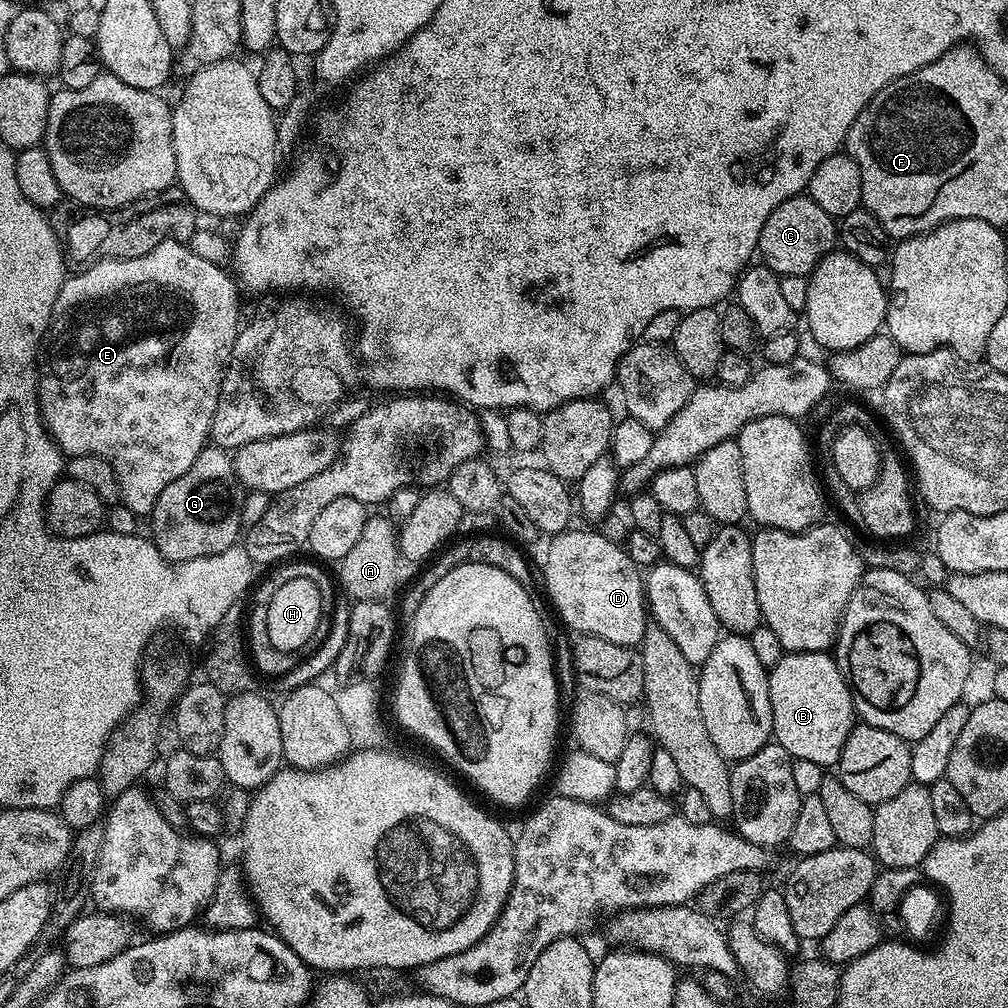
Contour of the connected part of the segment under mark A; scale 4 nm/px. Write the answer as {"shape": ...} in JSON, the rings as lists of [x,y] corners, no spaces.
{"shape":[[[384,514],[369,515],[361,537],[358,538],[358,542],[354,542],[354,547],[338,561],[338,568],[340,568],[339,587],[344,587],[352,595],[353,601],[387,601],[389,599],[387,596],[394,595],[396,591],[397,595],[401,589],[411,584],[418,572],[417,561],[408,560],[400,552],[397,525]]]}

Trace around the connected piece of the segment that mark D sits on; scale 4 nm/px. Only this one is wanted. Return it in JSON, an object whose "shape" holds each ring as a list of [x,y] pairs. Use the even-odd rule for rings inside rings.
{"shape":[[[569,530],[555,533],[549,540],[552,541],[548,544],[548,557],[544,560],[544,580],[542,576],[542,584],[548,587],[548,596],[552,599],[552,604],[556,607],[557,614],[573,628],[573,633],[606,638],[606,642],[614,642],[618,646],[626,646],[627,648],[636,648],[644,636],[645,628],[650,623],[650,612],[646,607],[646,580],[642,575],[640,565],[635,564],[628,557],[627,551],[611,535],[603,536],[600,532],[575,532],[575,530]]]}

